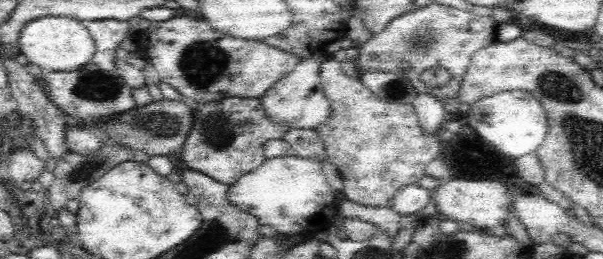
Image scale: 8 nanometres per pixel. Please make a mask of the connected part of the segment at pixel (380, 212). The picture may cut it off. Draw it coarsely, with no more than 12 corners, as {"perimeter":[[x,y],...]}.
{"perimeter":[[340,203],[345,218],[387,230],[394,238],[400,214],[387,206]]}

